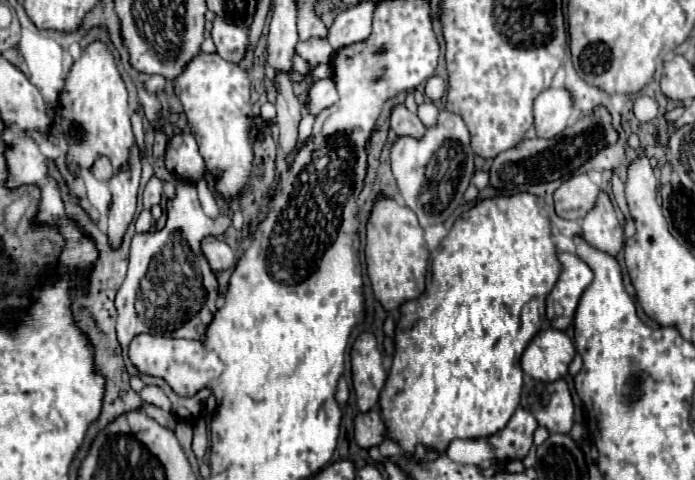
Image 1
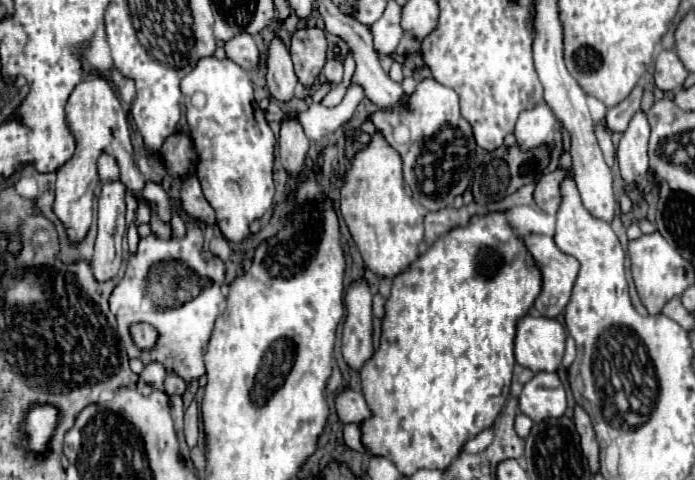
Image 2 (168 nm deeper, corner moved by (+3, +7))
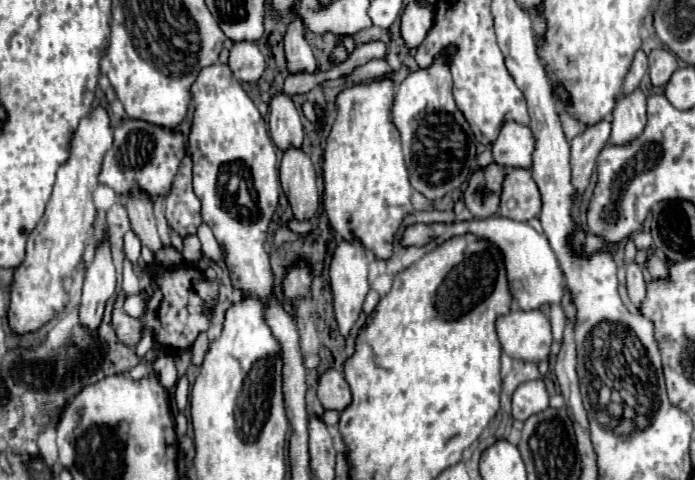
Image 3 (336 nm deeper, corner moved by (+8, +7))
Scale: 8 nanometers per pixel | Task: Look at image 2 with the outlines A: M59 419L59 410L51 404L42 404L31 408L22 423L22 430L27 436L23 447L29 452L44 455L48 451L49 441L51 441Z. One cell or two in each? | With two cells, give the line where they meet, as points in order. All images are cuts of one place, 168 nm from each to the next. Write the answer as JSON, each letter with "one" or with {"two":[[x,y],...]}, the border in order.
{"A":"one"}

